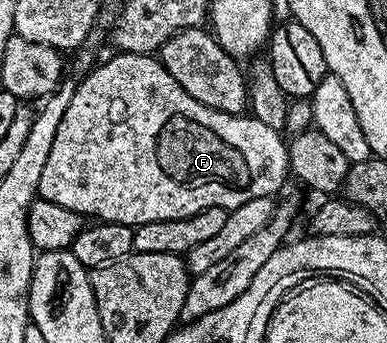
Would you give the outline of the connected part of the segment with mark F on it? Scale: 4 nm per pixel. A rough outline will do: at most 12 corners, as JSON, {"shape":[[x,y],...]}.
{"shape":[[158,58],[78,80],[38,198],[140,227],[232,212],[287,143]]}

